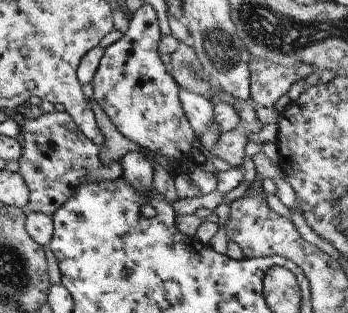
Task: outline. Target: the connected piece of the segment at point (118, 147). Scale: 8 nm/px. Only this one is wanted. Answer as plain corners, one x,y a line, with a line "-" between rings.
91,102
91,106
96,125
103,135
102,145
96,149
96,157
103,166
117,163
124,154
138,150
138,146
134,142
127,140
120,132
117,132
115,126
111,124
95,102

